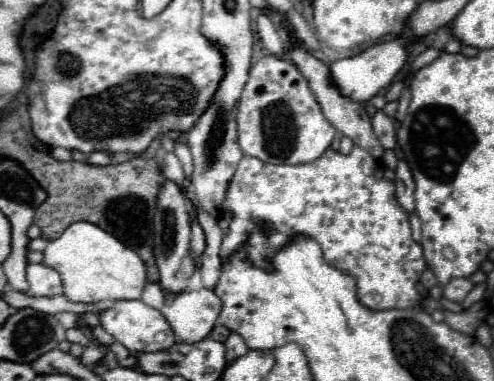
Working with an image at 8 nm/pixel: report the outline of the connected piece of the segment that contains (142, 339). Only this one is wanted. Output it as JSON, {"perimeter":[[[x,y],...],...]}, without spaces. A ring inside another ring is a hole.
{"perimeter":[[[113,301],[109,309],[99,313],[99,321],[101,321],[101,327],[109,335],[113,335],[117,343],[127,347],[131,353],[165,351],[175,343],[173,329],[165,321],[165,317],[157,309],[145,305],[143,301]]]}

